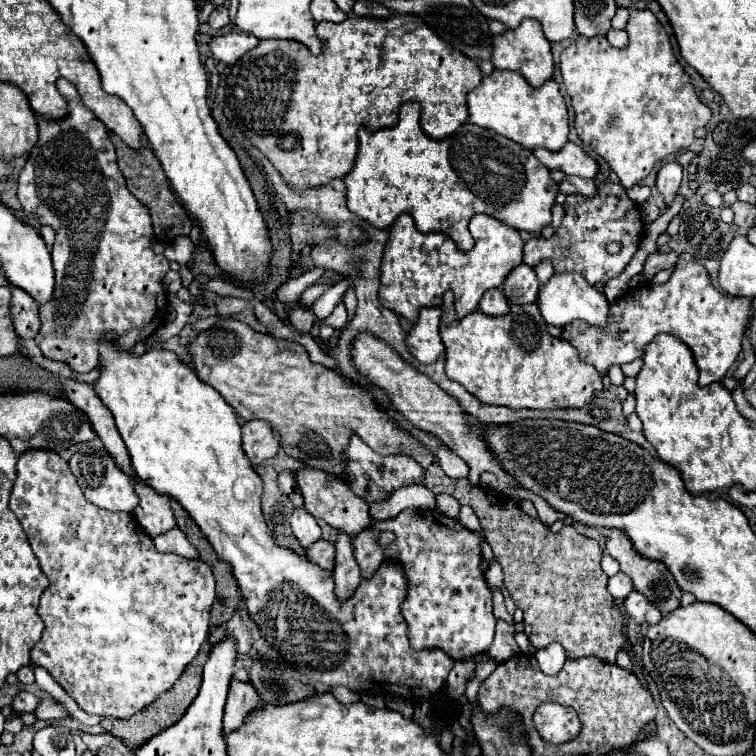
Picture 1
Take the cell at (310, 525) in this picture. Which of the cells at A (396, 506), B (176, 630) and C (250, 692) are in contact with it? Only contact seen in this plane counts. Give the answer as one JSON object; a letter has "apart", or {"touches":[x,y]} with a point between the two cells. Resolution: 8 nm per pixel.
{"A":"apart","B":"apart","C":"apart"}

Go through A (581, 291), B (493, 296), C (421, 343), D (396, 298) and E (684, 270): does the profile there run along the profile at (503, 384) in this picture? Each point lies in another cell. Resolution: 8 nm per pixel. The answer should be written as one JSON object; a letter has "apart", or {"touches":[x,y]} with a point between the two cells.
{"A":{"touches":[541,314]},"B":{"touches":[494,315]},"C":{"touches":[440,331]},"D":{"touches":[454,305]},"E":{"touches":[579,356]}}

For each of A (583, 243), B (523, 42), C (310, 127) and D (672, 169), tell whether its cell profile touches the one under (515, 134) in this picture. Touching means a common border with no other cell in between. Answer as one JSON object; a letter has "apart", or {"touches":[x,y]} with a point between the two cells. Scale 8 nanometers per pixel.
{"A":"apart","B":{"touches":[523,77]},"C":{"touches":[467,98]},"D":"apart"}

